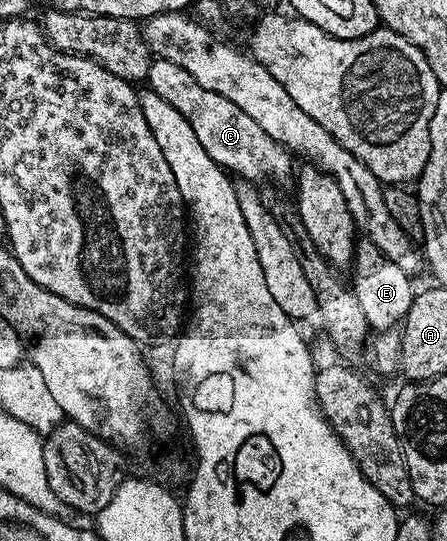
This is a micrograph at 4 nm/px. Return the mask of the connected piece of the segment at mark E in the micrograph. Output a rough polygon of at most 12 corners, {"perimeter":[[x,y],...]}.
{"perimeter":[[360,238],[349,286],[372,332],[398,328],[412,276]]}

